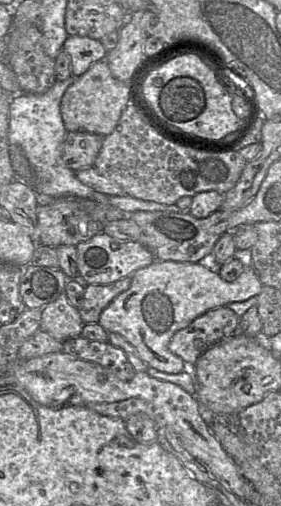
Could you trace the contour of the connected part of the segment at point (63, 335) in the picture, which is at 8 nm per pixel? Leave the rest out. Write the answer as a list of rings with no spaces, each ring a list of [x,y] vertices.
[[[65,292],[42,308],[40,329],[61,342],[81,336],[84,325],[78,309],[70,304]]]

